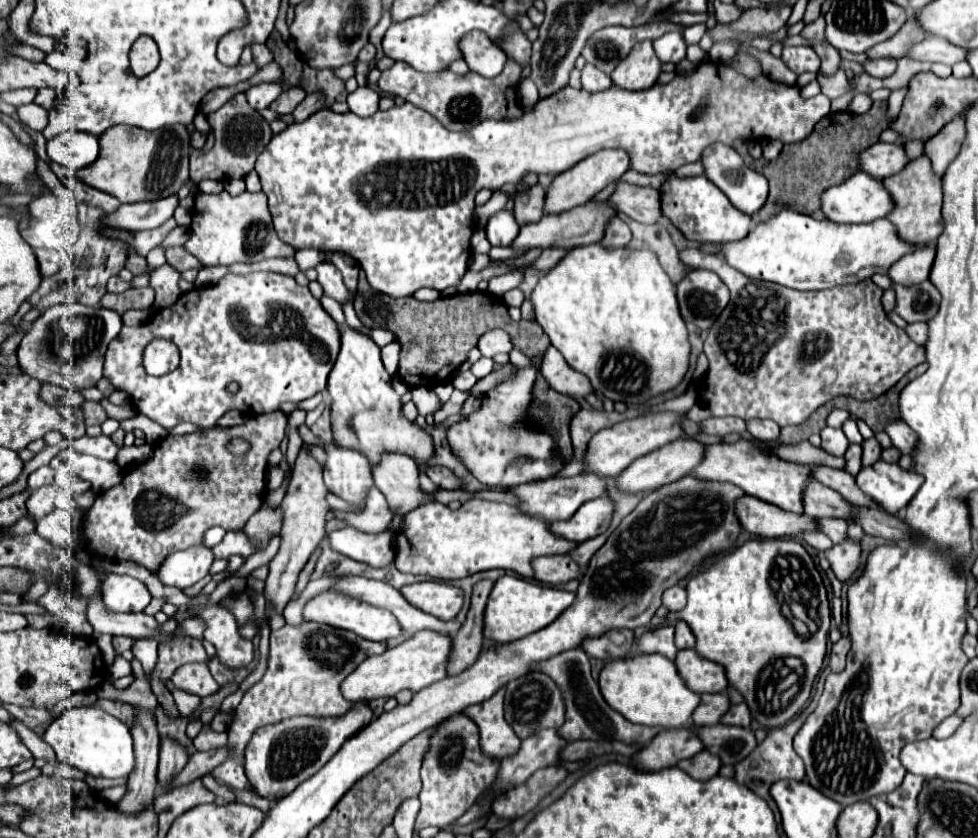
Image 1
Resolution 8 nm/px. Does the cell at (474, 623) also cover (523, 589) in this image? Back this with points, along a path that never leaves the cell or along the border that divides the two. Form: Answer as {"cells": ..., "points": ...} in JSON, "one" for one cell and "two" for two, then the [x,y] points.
{"cells":"two","points":[[485,640],[483,634],[483,614],[485,613],[485,606],[487,605],[489,594],[493,589],[494,581]]}

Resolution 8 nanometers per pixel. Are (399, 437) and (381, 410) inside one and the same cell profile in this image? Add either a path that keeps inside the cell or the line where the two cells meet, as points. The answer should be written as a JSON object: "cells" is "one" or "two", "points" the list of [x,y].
{"cells":"one","points":[[395,423]]}

